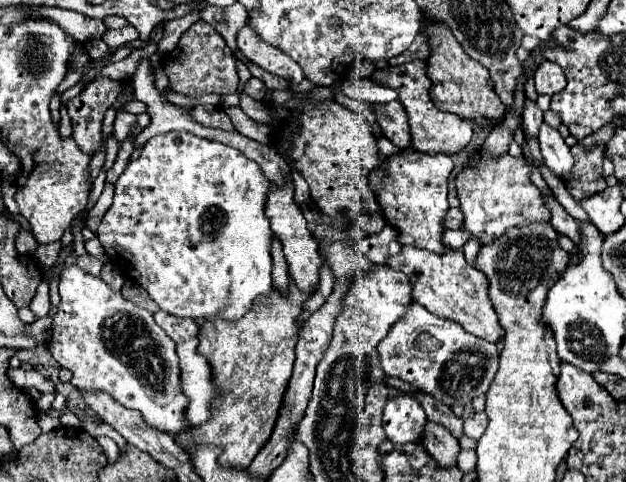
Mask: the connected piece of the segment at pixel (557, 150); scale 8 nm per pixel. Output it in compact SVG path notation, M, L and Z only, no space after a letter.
M542 125L538 141L540 141L540 153L542 153L542 159L544 159L546 167L550 171L554 171L556 177L564 179L566 173L570 173L570 169L574 165L574 159L572 159L570 147L566 145L566 141L558 133L558 129Z

